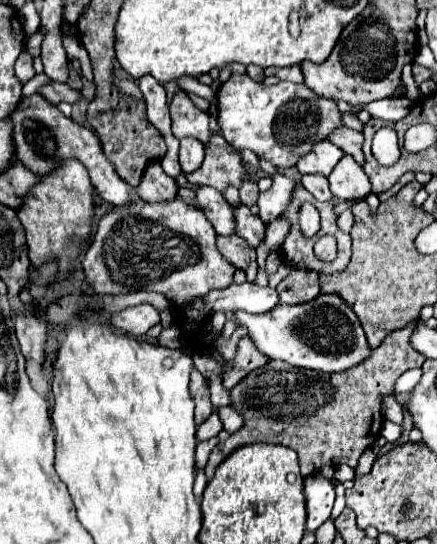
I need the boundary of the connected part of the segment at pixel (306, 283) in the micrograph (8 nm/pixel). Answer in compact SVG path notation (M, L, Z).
M290 269L290 273L276 285L280 303L296 305L306 303L320 295L320 283L318 273L310 269Z

